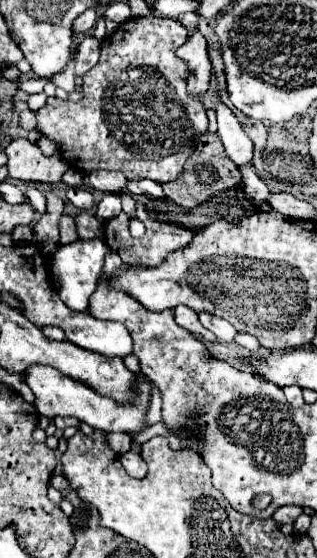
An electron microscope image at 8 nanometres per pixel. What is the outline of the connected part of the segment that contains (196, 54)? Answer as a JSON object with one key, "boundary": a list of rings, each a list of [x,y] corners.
{"boundary":[[[191,31],[187,41],[177,49],[177,57],[181,57],[189,69],[189,93],[195,97],[201,97],[207,87],[209,87],[209,79],[211,79],[211,61],[207,55],[207,41],[199,31]]]}

